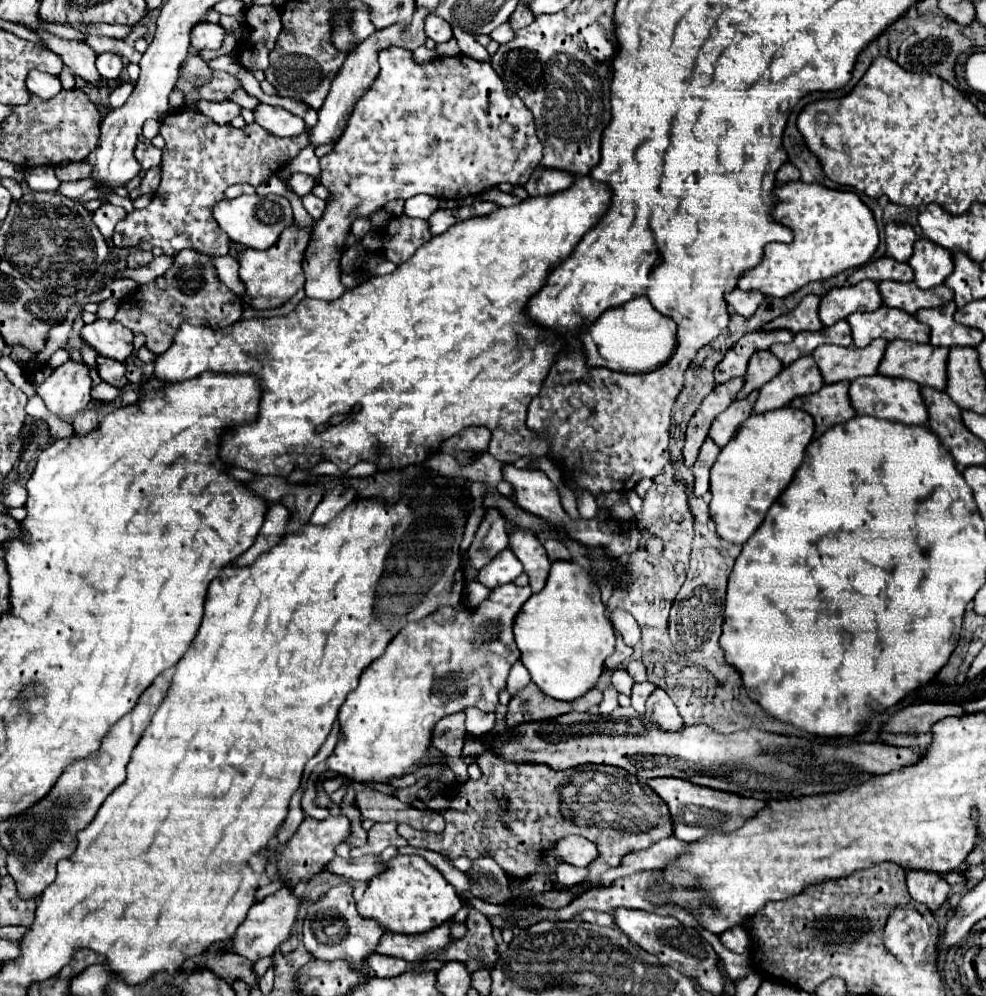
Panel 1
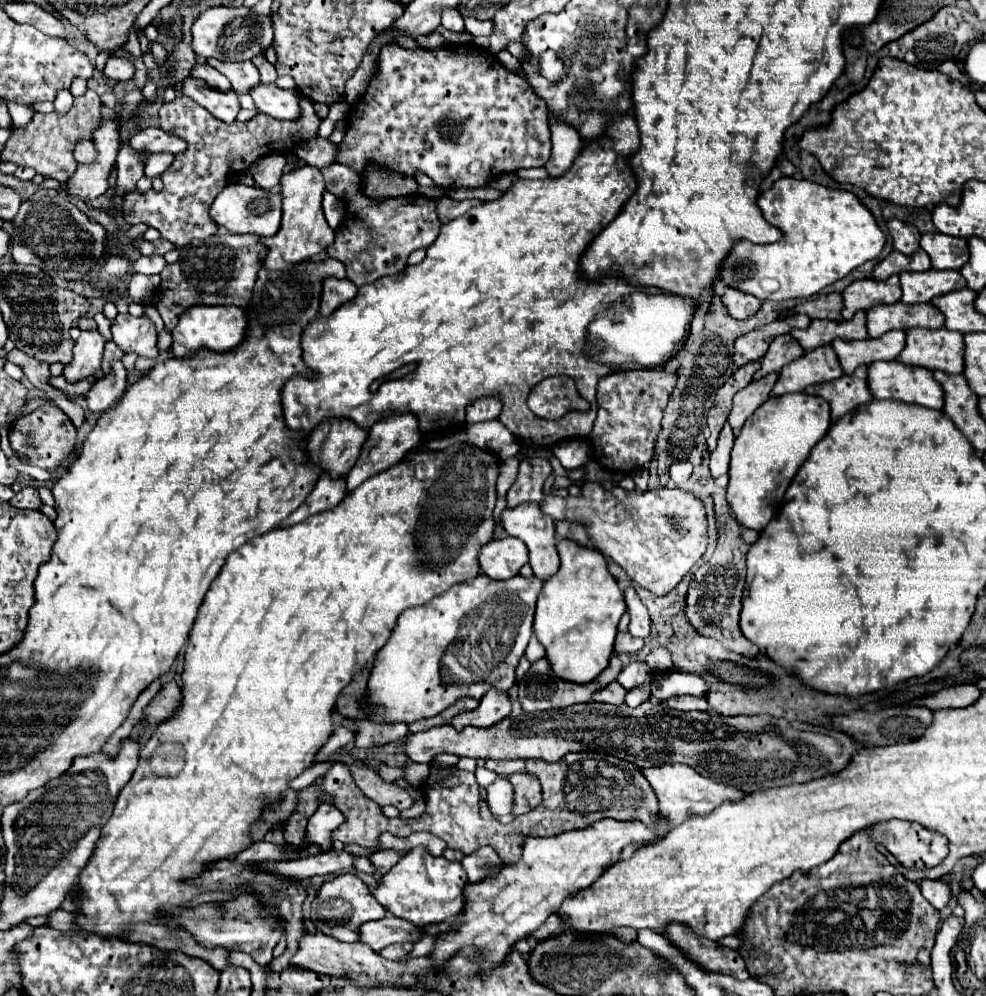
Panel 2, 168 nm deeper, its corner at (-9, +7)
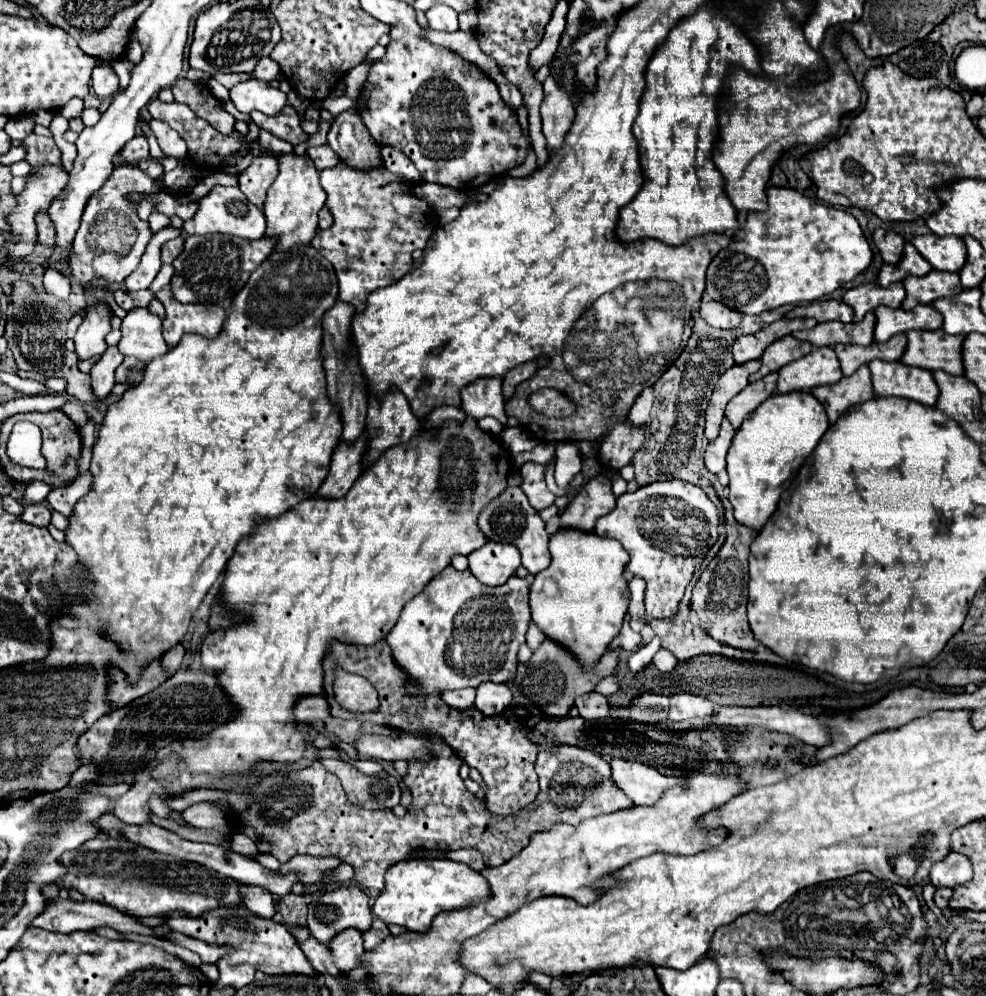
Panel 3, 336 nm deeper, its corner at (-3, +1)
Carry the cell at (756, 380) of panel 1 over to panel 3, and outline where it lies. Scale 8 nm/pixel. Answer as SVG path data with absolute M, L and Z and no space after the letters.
M786 336L786 338L780 338L776 340L774 344L770 344L762 356L762 368L760 368L760 374L766 376L770 372L776 372L780 370L784 364L790 364L806 354L812 352L812 344L810 342L802 342L802 340L796 340L794 336Z

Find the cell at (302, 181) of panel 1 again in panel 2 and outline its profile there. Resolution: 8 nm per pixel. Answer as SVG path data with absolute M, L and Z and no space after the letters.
M316 136L316 138L310 138L310 142L304 142L302 146L298 146L296 154L308 166L314 166L314 168L322 170L322 168L334 164L334 150L336 150L336 144Z

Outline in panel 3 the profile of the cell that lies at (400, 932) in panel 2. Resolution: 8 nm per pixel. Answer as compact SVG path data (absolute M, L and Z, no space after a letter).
M340 932L326 944L326 948L332 952L336 968L340 972L348 972L356 968L356 960L360 960L360 956L364 954L362 932Z

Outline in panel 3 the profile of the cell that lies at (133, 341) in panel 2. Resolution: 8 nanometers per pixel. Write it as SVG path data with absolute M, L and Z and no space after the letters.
M148 308L130 310L120 330L122 340L118 342L118 348L124 356L150 362L168 352L168 344L162 338L162 320Z

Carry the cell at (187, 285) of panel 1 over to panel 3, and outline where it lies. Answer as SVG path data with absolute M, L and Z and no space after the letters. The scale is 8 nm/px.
M188 236L184 244L184 252L174 260L176 274L170 282L176 300L180 302L202 302L202 304L218 304L228 308L236 296L236 292L246 284L248 276L262 264L264 258L276 246L276 238L260 238L260 240L240 240L234 236Z

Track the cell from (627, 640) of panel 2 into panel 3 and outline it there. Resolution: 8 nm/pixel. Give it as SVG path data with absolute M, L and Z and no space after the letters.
M626 614L620 630L620 636L610 644L610 648L622 648L622 650L629 652L636 652L638 650L641 643L641 635L631 629L629 621L630 615Z

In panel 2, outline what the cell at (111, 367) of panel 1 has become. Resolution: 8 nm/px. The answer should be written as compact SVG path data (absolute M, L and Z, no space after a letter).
M106 342L106 350L104 350L104 362L102 362L102 370L104 372L112 372L112 362L120 360L124 356L124 350L118 348L114 342Z

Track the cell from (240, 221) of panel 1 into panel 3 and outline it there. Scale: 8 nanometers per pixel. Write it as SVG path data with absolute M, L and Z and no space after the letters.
M214 186L204 198L200 198L194 218L186 220L182 230L186 234L218 232L218 234L230 234L230 236L254 240L254 238L264 236L266 220L264 220L264 212L260 208L256 208L252 202L248 202L246 196L236 186Z

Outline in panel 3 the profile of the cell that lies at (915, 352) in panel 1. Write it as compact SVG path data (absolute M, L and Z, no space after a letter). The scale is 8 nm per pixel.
M910 330L908 348L902 362L924 370L944 370L960 376L962 368L962 342L964 336L952 336L944 330Z

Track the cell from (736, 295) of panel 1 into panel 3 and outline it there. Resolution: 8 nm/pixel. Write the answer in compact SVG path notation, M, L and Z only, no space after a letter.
M704 300L700 304L700 316L706 324L712 328L736 328L742 322L742 316L738 312L732 312L730 308L724 308L722 304L716 304L714 300Z

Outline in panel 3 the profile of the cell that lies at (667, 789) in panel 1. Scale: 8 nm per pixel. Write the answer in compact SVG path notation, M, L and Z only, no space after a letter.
M612 758L610 768L614 786L620 788L634 804L654 804L662 796L664 788L676 784L674 776L662 776L656 768L640 762Z

